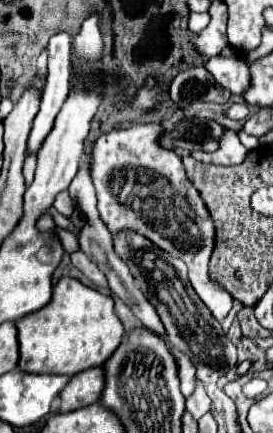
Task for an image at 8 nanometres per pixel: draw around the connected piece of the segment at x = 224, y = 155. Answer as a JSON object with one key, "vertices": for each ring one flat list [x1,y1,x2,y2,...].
{"vertices":[[229,129,221,143,219,143,219,149,213,151,213,153,205,153,205,151,191,151,191,155,201,161,201,163,211,163,211,165,239,165,245,155,247,155,247,149,241,145,237,133,233,129]]}

